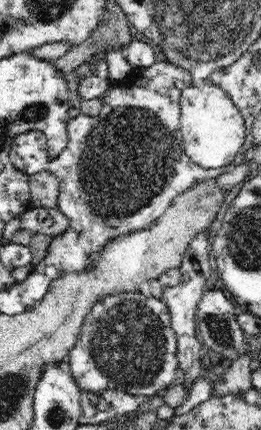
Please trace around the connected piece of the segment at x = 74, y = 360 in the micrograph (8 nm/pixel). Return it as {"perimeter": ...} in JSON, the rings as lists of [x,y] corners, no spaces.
{"perimeter":[[[145,290],[109,295],[97,300],[85,316],[77,345],[72,349],[67,366],[83,391],[94,392],[101,396],[107,389],[121,390],[134,396],[155,396],[171,386],[177,378],[178,343],[167,305],[162,299],[148,296]]]}

